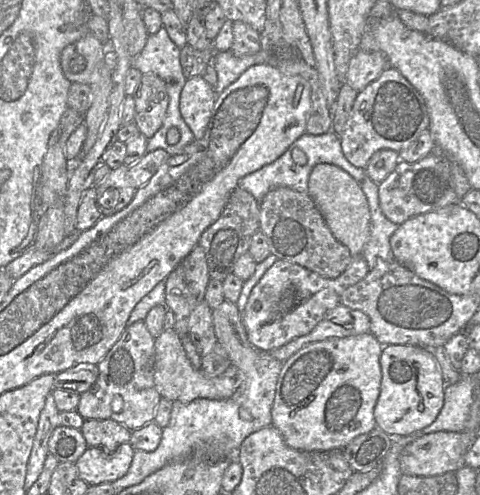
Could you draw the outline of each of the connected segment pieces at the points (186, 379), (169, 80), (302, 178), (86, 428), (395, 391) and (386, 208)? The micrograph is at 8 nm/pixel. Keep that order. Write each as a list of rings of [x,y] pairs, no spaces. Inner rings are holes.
[[[164,329],[155,339],[154,383],[160,396],[172,402],[190,402],[197,398],[229,399],[238,387],[237,370],[230,367],[220,376],[210,377],[196,369],[188,359],[181,336],[174,329]]]
[[[162,26],[155,34],[148,36],[144,48],[133,60],[132,66],[138,69],[142,74],[153,73],[164,81],[169,97],[168,108],[163,124],[154,136],[147,141],[147,153],[160,149],[167,152],[169,156],[177,155],[182,152],[185,146],[195,140],[192,131],[183,120],[179,109],[180,94],[187,80],[182,73],[179,55],[180,48],[172,42],[166,29]],[[170,128],[176,128],[180,133],[180,139],[174,145],[167,143],[167,132]]]
[[[329,131],[322,135],[303,134],[277,160],[242,178],[238,187],[249,192],[259,203],[270,190],[276,187],[288,187],[301,193],[308,193],[310,173],[317,164],[321,163],[340,167],[359,183],[366,177],[364,169],[355,167],[345,158],[339,135]]]
[[[88,419],[80,428],[88,447],[101,447],[129,443],[131,431],[111,419]]]
[[[386,345],[382,348],[380,366],[380,394],[374,408],[376,426],[392,438],[400,438],[432,424],[443,407],[446,387],[430,350],[411,345]]]
[[[433,153],[414,163],[399,159],[395,169],[378,183],[378,198],[384,216],[397,225],[415,215],[461,203],[453,188],[451,161],[444,154]]]

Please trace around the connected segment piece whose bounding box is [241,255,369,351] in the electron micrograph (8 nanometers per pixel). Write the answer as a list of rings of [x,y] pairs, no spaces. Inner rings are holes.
[[[362,255],[353,256],[344,272],[334,279],[322,277],[298,264],[277,259],[252,289],[241,314],[249,342],[258,350],[271,351],[297,337],[308,334],[325,317],[328,311],[340,304],[340,296],[344,290],[362,280],[368,271],[367,263]]]

